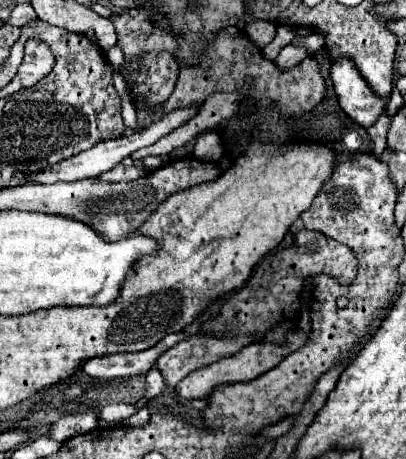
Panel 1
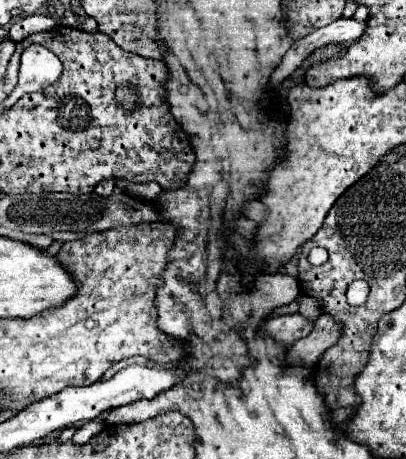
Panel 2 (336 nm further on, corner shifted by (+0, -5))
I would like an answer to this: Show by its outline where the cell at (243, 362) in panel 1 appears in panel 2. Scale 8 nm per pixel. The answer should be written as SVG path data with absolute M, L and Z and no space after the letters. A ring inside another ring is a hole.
M322 314L316 322L312 332L306 338L300 338L292 344L286 352L286 362L300 364L300 366L314 366L324 350L328 350L332 344L336 344L340 336L340 324L336 324L328 314Z

